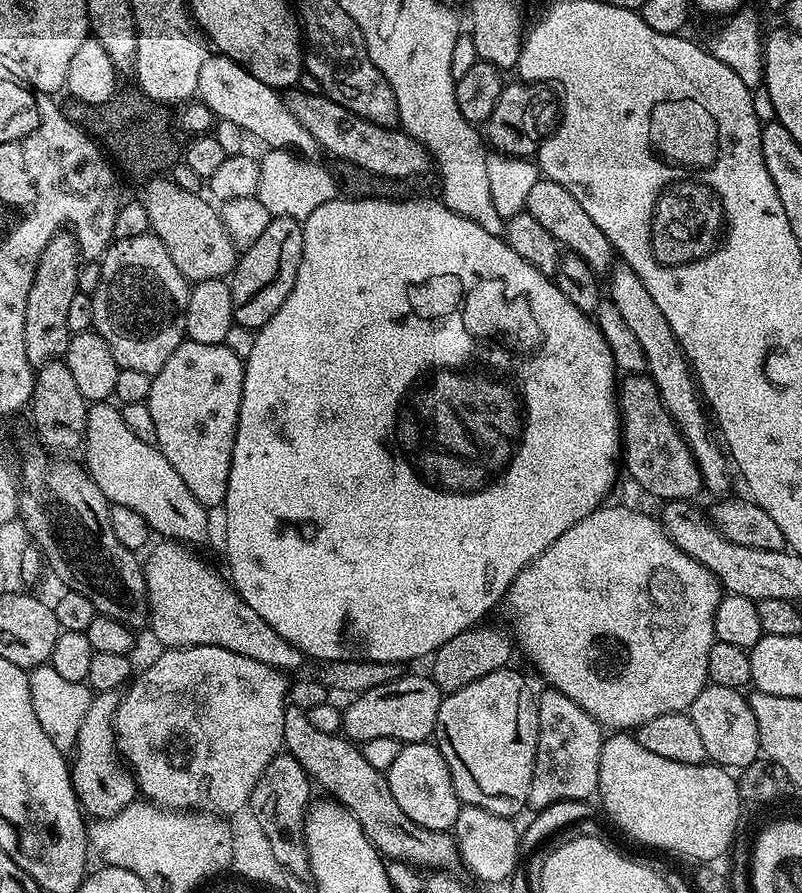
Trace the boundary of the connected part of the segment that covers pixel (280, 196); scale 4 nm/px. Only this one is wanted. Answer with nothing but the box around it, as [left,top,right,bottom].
[256,148,337,222]

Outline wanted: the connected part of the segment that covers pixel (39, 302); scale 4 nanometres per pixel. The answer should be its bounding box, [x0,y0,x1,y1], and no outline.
[26,230,82,370]

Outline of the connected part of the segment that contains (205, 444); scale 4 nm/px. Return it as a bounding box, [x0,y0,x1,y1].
[146,339,244,510]

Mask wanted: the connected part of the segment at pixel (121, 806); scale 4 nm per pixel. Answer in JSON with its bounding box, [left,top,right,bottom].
[70,692,137,820]

